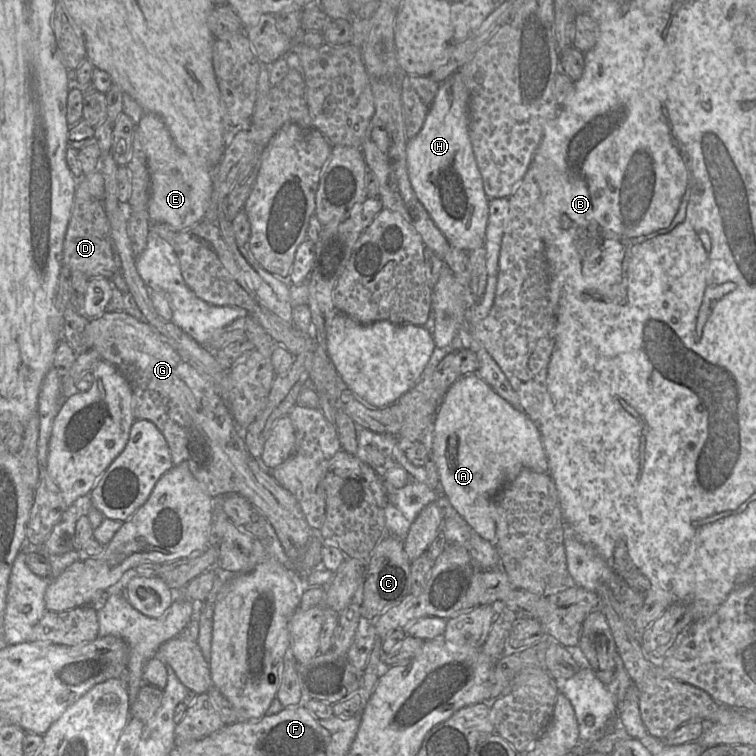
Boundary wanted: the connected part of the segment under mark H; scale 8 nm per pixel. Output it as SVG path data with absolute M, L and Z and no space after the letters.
M458 72L440 83L421 130L406 142L407 171L411 186L437 228L451 247L466 252L485 245L489 198L473 152L469 133L469 92Z

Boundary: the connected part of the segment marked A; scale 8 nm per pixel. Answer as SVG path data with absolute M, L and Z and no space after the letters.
M476 373L460 376L446 391L433 421L430 459L436 465L442 493L465 522L483 539L493 542L496 522L491 513L493 498L525 468L548 473L548 461L535 423L501 398Z

